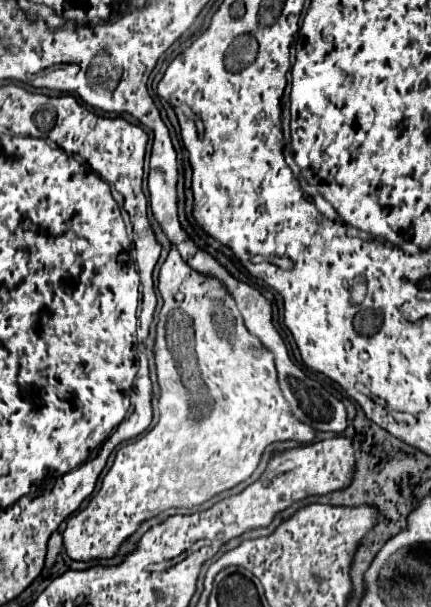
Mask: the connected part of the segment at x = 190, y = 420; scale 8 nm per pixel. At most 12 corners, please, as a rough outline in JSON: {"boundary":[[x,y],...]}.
{"boundary":[[171,248],[157,426],[63,536],[111,558],[165,508],[307,444],[233,298]]}

